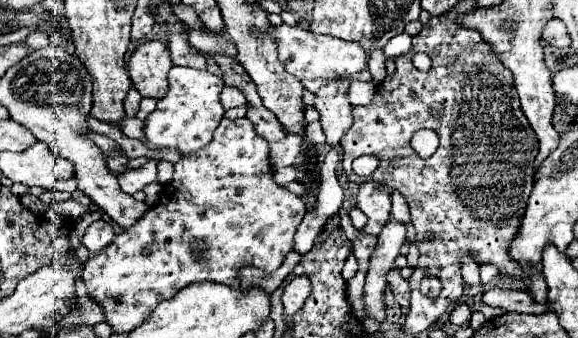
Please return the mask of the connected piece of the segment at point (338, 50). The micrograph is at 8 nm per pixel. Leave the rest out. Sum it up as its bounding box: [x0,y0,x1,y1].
[270,24,366,92]

